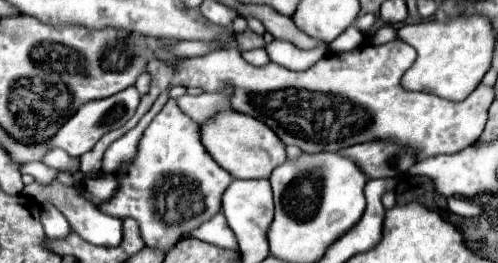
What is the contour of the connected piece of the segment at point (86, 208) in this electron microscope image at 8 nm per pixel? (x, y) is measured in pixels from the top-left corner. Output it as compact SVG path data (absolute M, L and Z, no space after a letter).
M54 178L48 186L44 186L44 184L40 184L40 182L32 182L30 186L24 188L24 194L30 196L30 198L34 198L34 200L40 202L40 204L44 204L44 202L54 204L54 206L66 216L66 220L68 220L68 224L72 226L72 230L74 230L80 238L84 238L86 242L96 244L96 246L118 246L118 244L120 244L122 220L120 220L120 218L116 220L116 218L112 218L112 216L108 216L108 214L100 214L100 210L96 208L96 204L88 202L86 198L82 198L82 196L76 192L76 188L64 186L62 182L58 182L58 180Z

